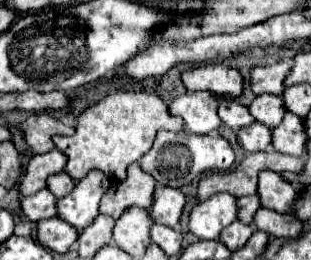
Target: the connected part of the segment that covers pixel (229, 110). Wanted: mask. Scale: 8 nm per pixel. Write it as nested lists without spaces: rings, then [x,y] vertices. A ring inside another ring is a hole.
[[[221,99],[217,113],[219,113],[221,121],[225,125],[229,125],[233,131],[237,131],[237,129],[241,129],[241,127],[245,127],[245,125],[249,125],[249,123],[255,121],[251,117],[251,113],[247,111],[247,107],[241,105],[241,103],[237,103],[235,99]]]

